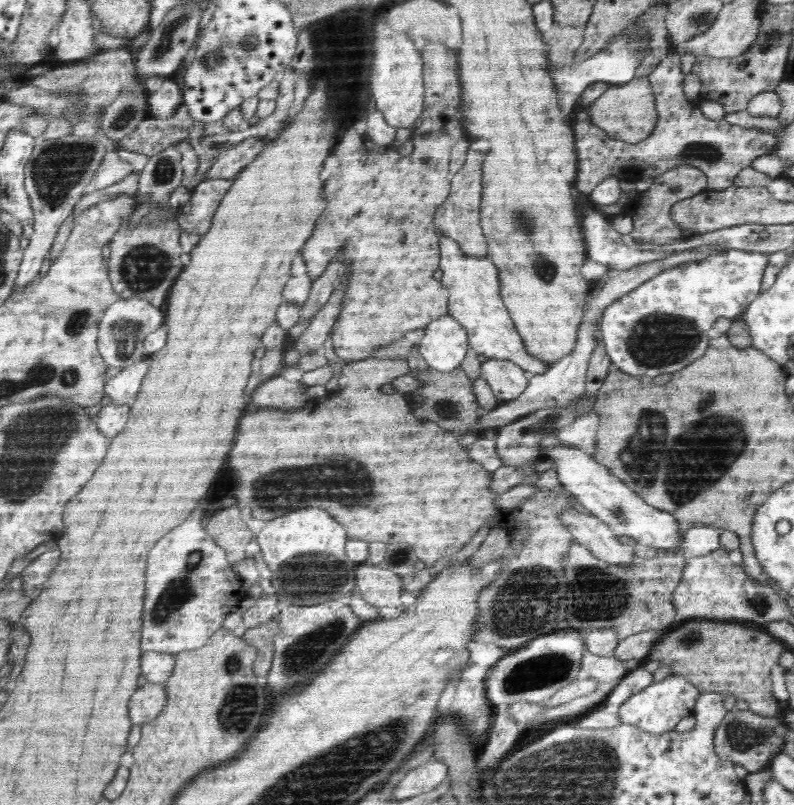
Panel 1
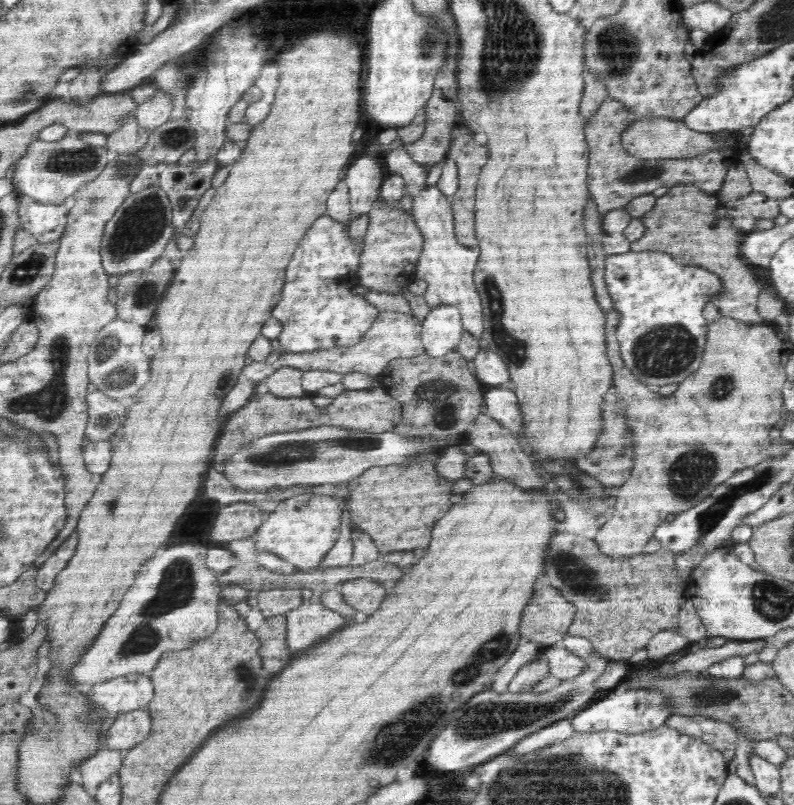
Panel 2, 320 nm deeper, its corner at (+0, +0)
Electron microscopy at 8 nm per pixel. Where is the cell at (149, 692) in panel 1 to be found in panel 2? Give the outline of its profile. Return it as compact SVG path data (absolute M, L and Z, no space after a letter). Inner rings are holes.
M138 708L118 716L106 730L106 748L110 750L123 750L124 753L140 744L150 734L150 714L146 708Z

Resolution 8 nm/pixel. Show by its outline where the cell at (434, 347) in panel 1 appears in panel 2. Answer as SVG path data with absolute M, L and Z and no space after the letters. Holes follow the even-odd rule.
M442 304L432 308L421 324L421 342L425 354L436 358L457 349L465 331L456 306Z

